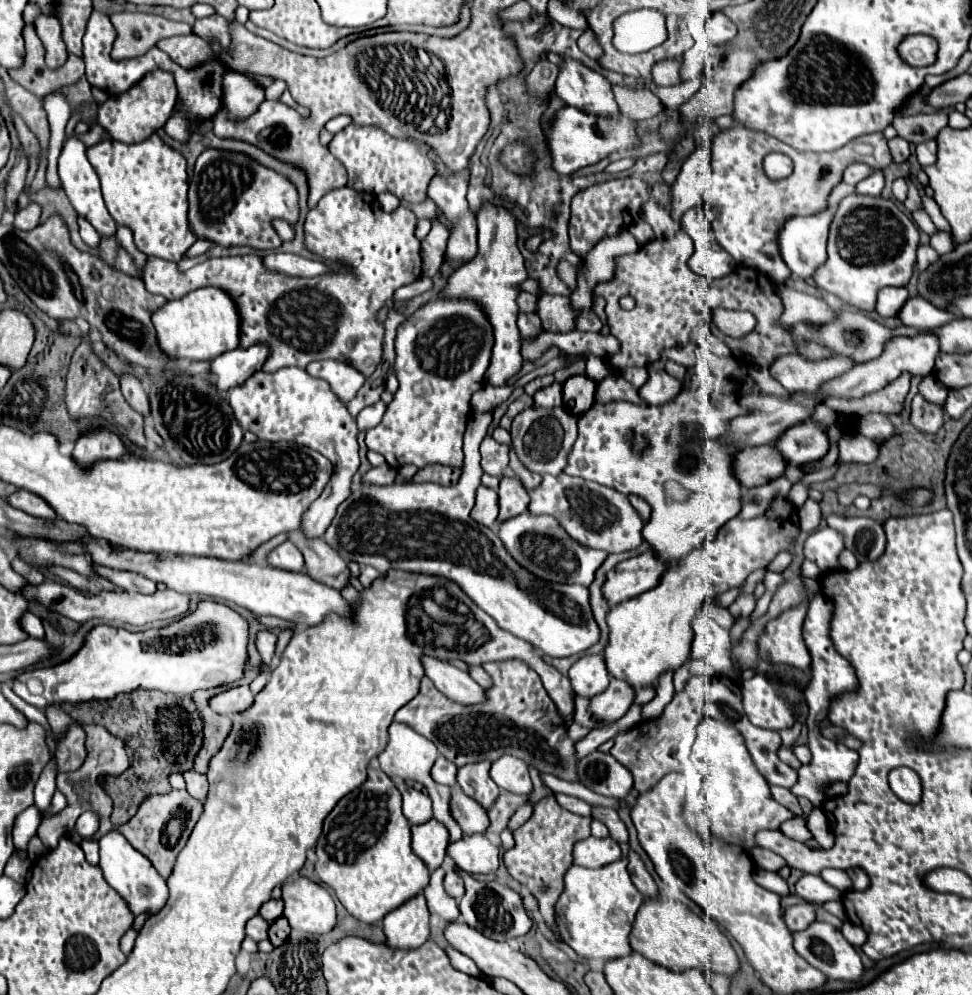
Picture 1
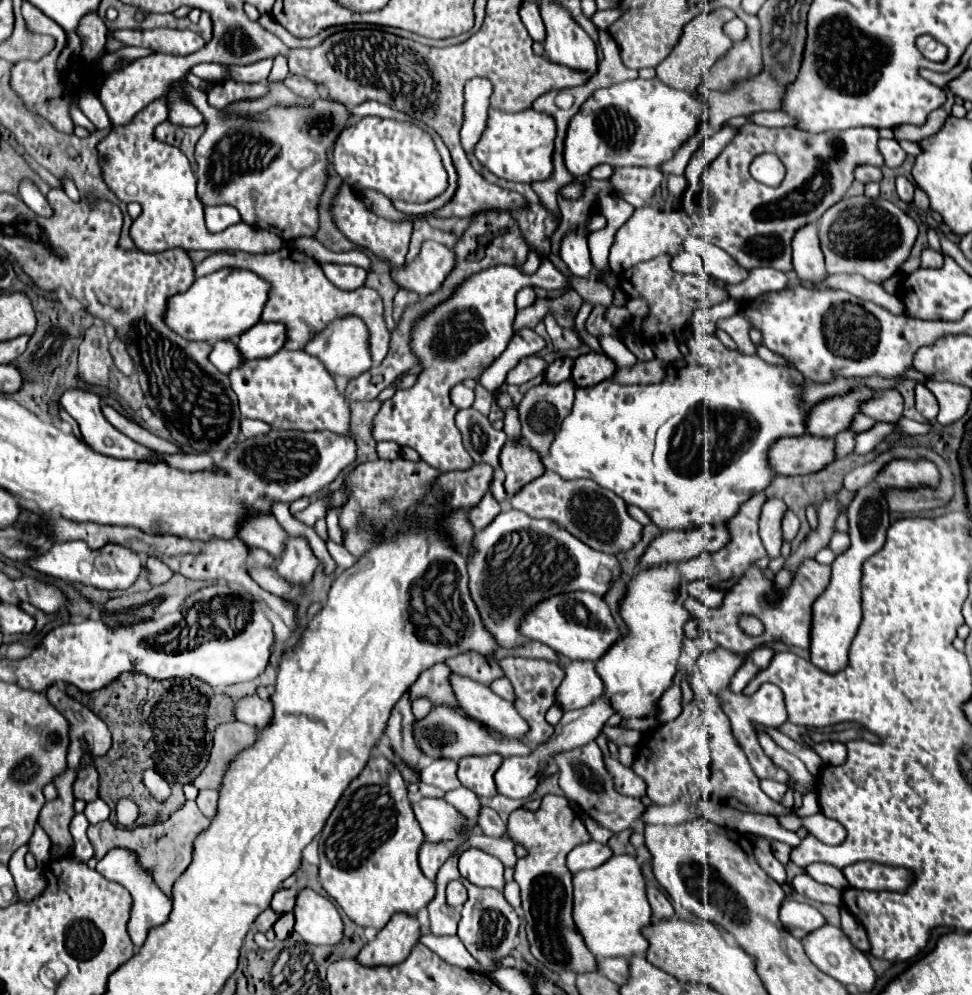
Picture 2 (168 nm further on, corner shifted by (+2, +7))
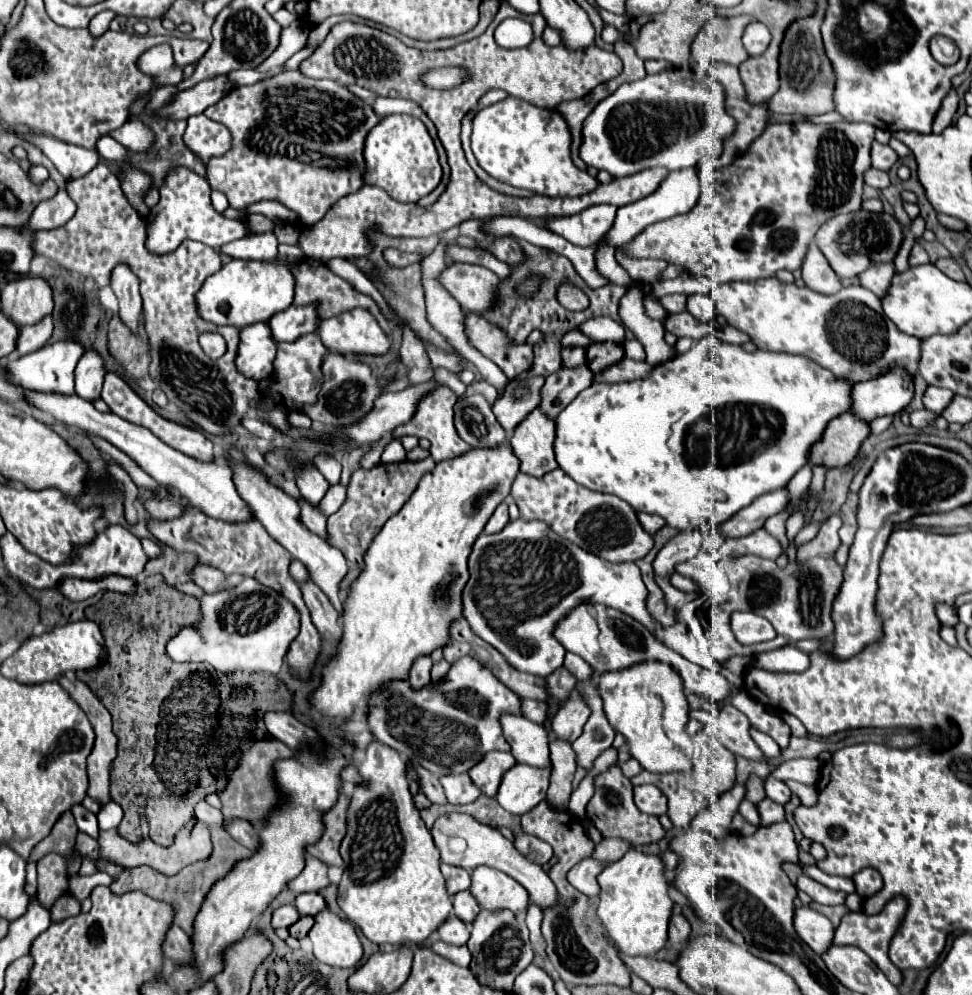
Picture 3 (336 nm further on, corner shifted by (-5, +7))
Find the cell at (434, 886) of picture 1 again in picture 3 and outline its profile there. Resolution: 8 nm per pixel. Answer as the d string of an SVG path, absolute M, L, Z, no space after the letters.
M451 915L441 927L439 927L439 935L441 935L441 941L447 943L447 945L455 945L455 947L461 947L467 943L469 939L469 929L467 925L457 919L455 915Z

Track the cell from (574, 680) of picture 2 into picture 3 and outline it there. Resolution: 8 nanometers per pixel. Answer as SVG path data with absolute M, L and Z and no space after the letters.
M573 691L565 705L553 715L551 719L551 733L555 735L553 739L559 741L567 741L573 743L581 733L583 733L583 725L587 723L591 711L585 705L585 701Z

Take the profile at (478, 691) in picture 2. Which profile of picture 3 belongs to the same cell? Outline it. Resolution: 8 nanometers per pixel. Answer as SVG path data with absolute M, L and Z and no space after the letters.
M515 715L501 717L503 733L511 745L511 753L519 763L547 769L551 767L549 759L549 733L545 727Z

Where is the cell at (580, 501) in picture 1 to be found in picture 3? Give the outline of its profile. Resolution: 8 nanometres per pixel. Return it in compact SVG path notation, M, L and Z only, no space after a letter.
M561 469L549 471L543 477L519 473L515 477L511 497L515 499L523 519L545 521L563 539L611 563L643 559L653 547L653 537L641 527L637 513L631 505L615 495L603 495L581 487Z

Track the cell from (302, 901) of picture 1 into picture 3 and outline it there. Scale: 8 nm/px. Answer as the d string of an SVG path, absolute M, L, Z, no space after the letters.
M323 911L315 915L315 927L309 933L313 955L321 963L339 969L355 969L363 959L363 945L349 921L341 921L335 913Z

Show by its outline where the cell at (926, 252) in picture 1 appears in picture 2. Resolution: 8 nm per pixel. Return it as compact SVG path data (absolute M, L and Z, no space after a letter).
M924 249L922 251L922 265L920 267L932 267L932 269L938 269L938 267L942 267L942 263L944 263L944 255L940 253L940 251L934 251L934 249Z

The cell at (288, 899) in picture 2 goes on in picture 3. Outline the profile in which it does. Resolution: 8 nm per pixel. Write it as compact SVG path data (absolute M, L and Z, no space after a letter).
M303 893L303 895L297 895L295 907L299 909L301 915L311 915L313 917L319 911L327 909L327 901L321 893Z

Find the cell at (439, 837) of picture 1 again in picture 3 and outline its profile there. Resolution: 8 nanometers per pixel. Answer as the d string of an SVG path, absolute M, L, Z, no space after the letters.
M441 865L441 873L447 881L447 891L449 895L455 895L459 891L467 891L471 887L471 875L461 869L461 867L451 867L451 865Z

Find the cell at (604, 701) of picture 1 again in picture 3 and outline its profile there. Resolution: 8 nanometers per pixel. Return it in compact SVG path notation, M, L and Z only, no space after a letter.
M519 763L503 775L495 799L505 811L513 815L525 815L545 799L549 775L551 775L549 769L537 769Z

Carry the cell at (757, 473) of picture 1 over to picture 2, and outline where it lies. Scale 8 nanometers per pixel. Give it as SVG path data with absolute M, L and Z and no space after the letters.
M812 435L782 437L768 449L768 465L774 475L806 475L824 469L834 461L834 439Z

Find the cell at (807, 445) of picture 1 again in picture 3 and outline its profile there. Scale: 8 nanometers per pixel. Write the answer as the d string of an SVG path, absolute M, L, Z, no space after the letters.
M893 367L883 375L857 383L853 387L853 413L865 421L895 415L903 411L915 395L913 375L901 367Z

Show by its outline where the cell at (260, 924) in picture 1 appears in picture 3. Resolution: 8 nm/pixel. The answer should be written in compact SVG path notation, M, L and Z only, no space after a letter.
M283 905L273 913L273 927L291 927L299 919L299 911L295 911L295 905Z

